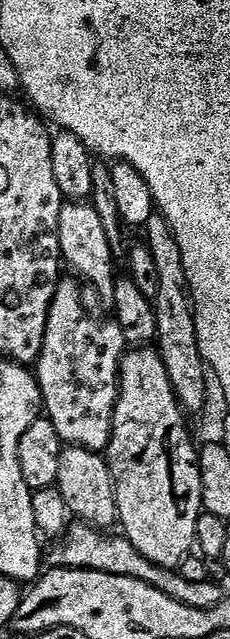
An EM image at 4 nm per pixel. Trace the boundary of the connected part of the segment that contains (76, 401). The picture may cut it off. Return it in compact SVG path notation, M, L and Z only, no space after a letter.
M61 278L56 286L54 301L46 321L46 337L40 358L34 364L34 374L40 382L47 418L54 421L54 429L58 429L58 437L62 437L64 444L104 453L107 452L112 436L116 398L120 396L120 363L126 354L128 342L115 321L108 320L107 323L104 319L95 319L88 315L84 295L80 292L81 284L75 278L72 279Z

